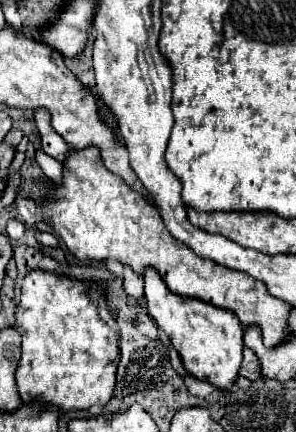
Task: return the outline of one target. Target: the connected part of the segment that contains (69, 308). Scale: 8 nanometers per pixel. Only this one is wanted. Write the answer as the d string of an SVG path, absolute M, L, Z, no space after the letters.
M42 270L26 274L24 284L22 284L20 304L18 304L18 310L16 310L16 330L22 336L22 360L20 360L18 370L16 370L16 382L18 382L18 392L20 392L20 398L22 398L24 404L38 402L42 406L56 406L60 412L74 412L74 410L88 410L94 404L106 406L110 402L112 392L114 392L114 382L116 382L116 366L118 366L118 360L120 360L120 348L118 348L120 334L118 334L118 328L116 328L114 316L110 314L110 310L106 306L102 286L88 284L88 288L86 288L84 284L80 284L76 280L70 280L66 276L56 276L52 272L42 272Z

